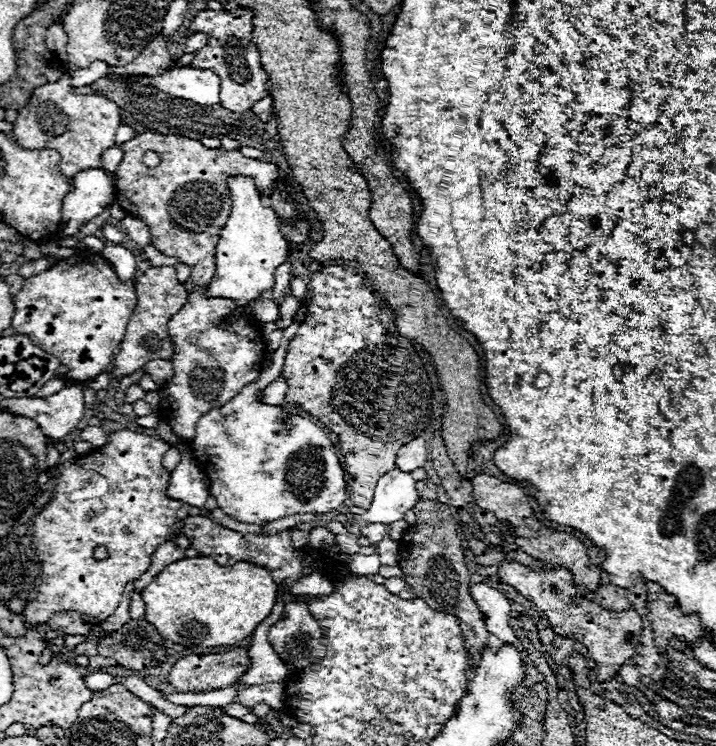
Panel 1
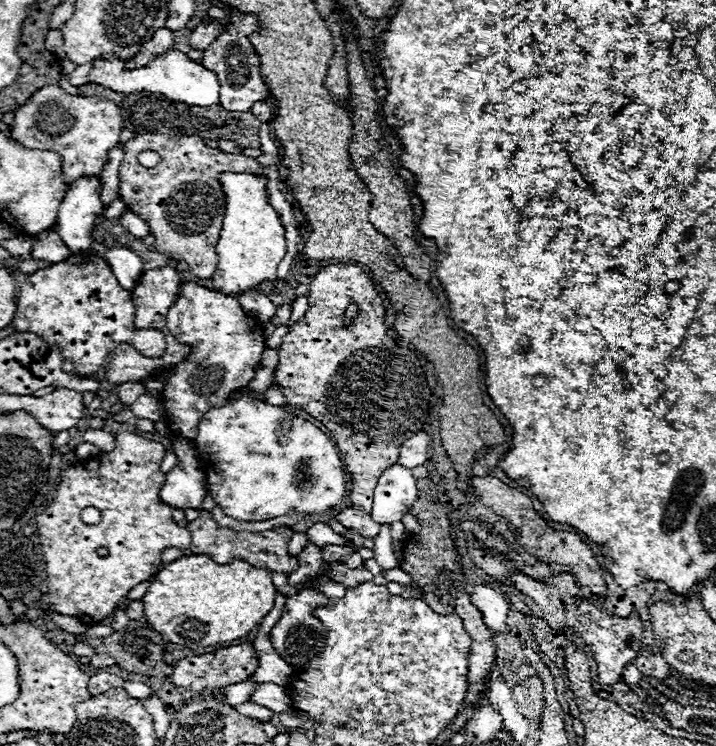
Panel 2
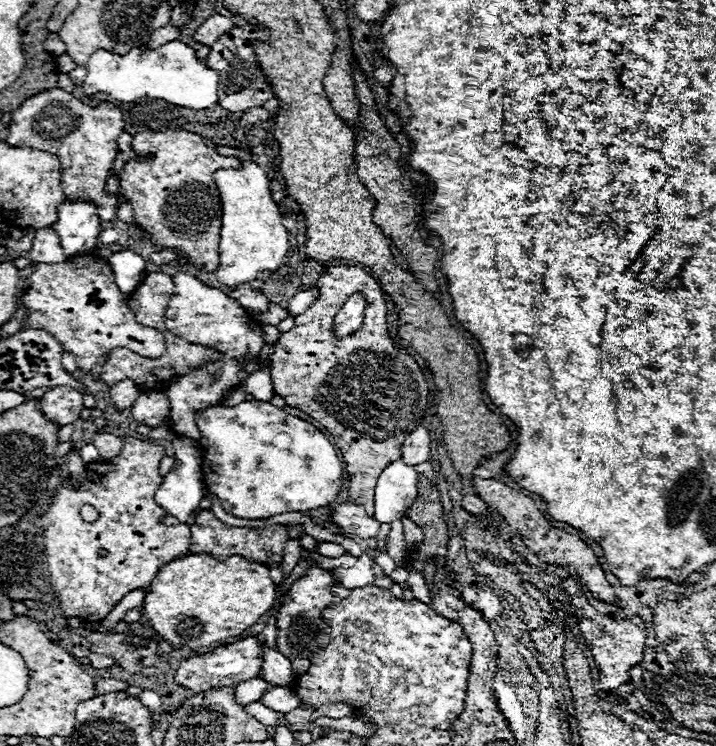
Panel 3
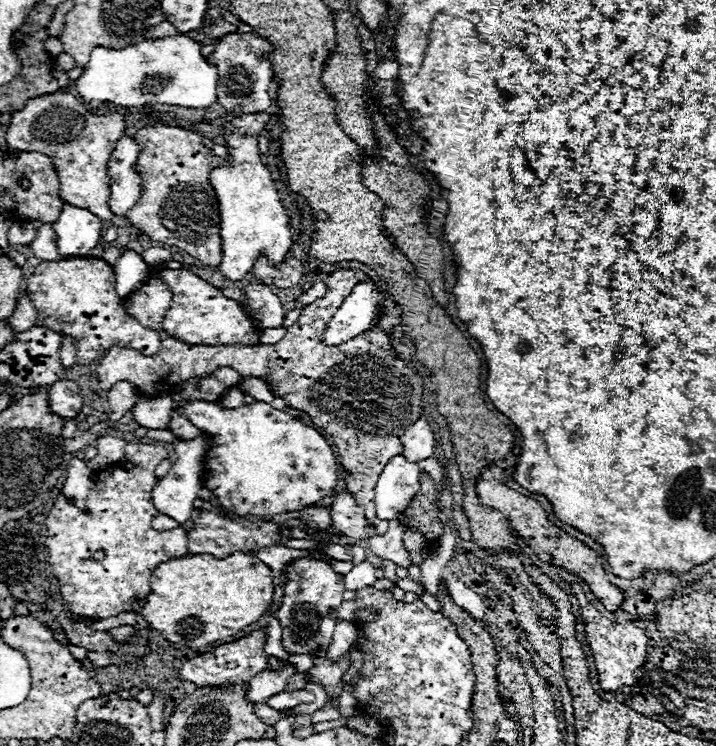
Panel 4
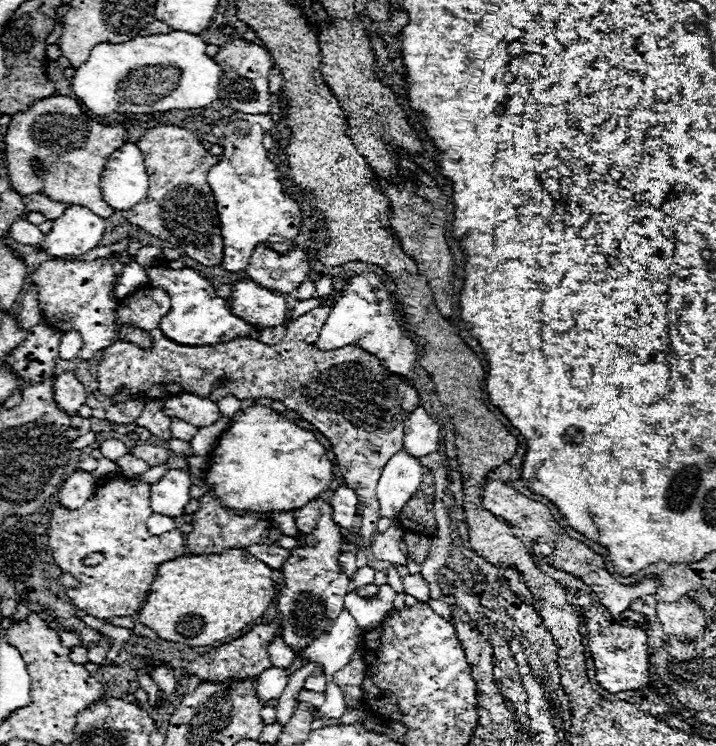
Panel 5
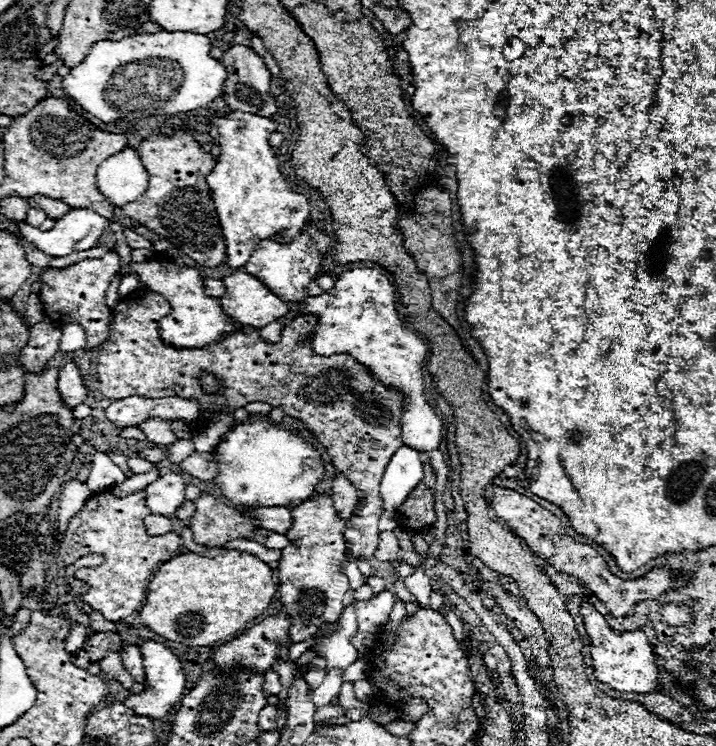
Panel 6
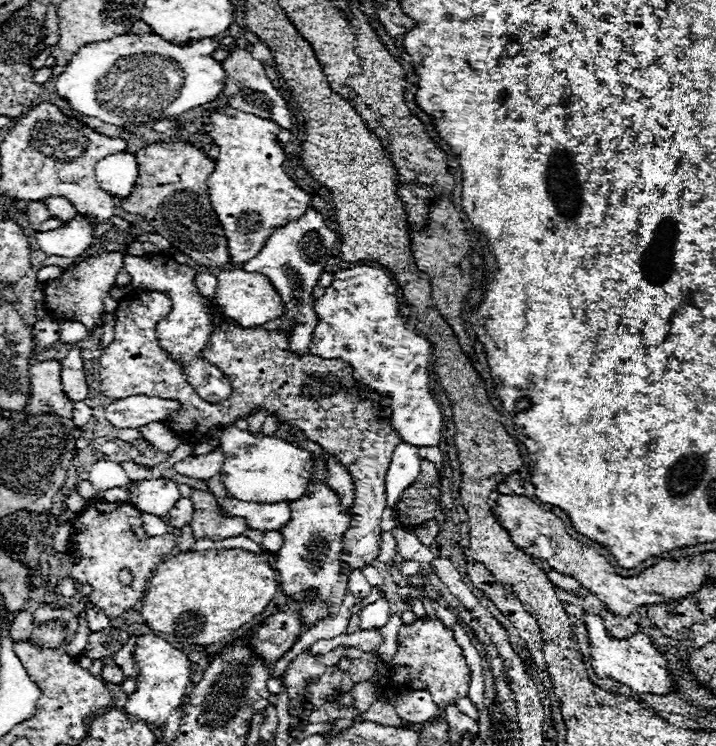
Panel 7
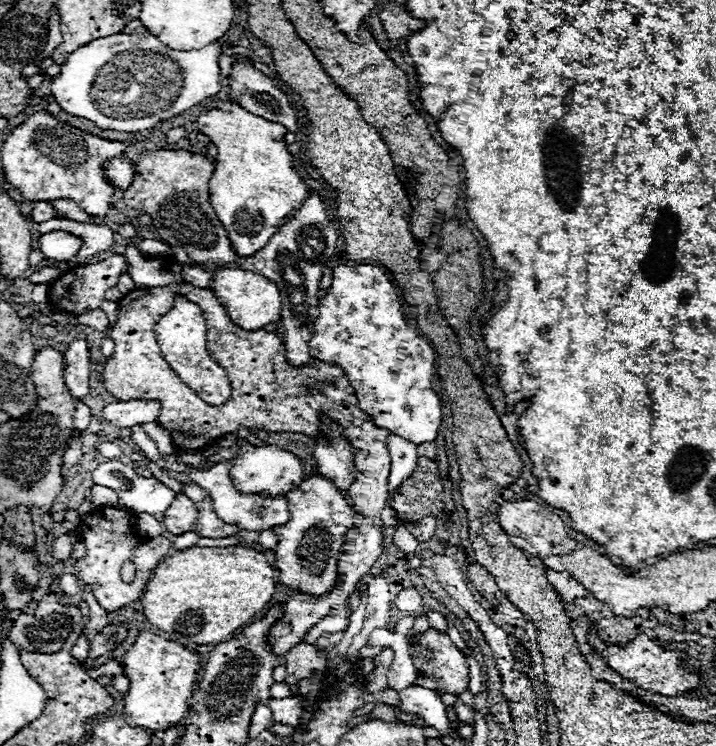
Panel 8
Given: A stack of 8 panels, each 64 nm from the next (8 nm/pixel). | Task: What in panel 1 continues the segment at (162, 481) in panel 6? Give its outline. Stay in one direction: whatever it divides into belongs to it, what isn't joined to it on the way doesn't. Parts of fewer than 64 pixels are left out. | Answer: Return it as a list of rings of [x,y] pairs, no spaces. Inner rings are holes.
[[[180,440],[176,448],[180,450],[182,460],[170,472],[170,484],[166,488],[166,496],[172,500],[180,500],[182,504],[202,508],[206,498],[210,496],[208,478],[198,468],[198,462],[192,456],[192,448],[186,440]],[[184,452],[188,452],[188,454],[184,454]]]

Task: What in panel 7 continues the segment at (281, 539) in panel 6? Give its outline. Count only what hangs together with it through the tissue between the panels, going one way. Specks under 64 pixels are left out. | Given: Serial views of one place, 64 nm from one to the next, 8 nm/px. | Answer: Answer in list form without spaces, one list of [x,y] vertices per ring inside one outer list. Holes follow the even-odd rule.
[[[266,532],[262,536],[262,548],[264,550],[270,550],[270,552],[278,552],[278,548],[282,546],[282,538],[280,538],[280,532]]]

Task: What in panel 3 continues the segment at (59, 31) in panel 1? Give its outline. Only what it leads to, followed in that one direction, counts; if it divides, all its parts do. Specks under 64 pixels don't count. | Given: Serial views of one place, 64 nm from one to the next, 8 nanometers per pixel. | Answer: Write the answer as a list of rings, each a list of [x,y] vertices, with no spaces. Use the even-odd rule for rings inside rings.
[[[48,34],[48,38],[44,40],[44,48],[46,48],[50,54],[54,54],[54,56],[60,56],[60,54],[66,52],[64,42],[60,40],[58,34]]]

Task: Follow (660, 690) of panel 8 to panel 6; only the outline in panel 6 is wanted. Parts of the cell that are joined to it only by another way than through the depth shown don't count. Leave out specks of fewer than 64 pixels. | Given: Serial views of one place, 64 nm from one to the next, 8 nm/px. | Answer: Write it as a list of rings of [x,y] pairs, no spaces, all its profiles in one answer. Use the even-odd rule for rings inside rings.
[[[582,602],[580,606],[582,620],[590,638],[590,648],[592,648],[592,668],[594,676],[598,682],[608,684],[614,690],[620,692],[636,692],[636,694],[646,694],[658,690],[658,664],[656,664],[656,654],[652,644],[648,642],[646,634],[636,630],[636,632],[616,632],[608,626],[606,618],[597,612],[594,607],[587,602]]]

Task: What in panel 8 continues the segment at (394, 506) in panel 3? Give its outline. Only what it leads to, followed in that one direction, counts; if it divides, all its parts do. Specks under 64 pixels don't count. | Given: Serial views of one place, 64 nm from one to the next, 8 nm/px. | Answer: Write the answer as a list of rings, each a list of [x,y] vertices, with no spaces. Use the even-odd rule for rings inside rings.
[[[394,434],[386,438],[386,446],[390,452],[390,460],[392,460],[388,484],[390,484],[390,494],[394,494],[398,484],[414,472],[418,454],[416,454],[416,444],[402,440],[400,436],[394,436]]]

